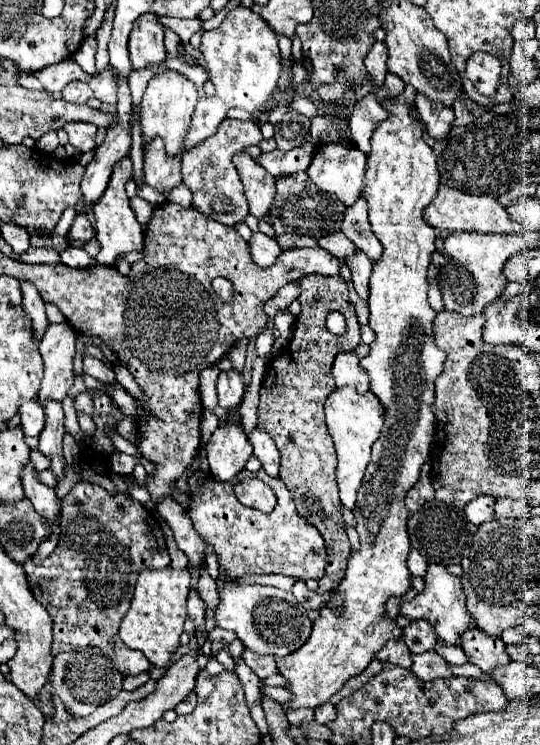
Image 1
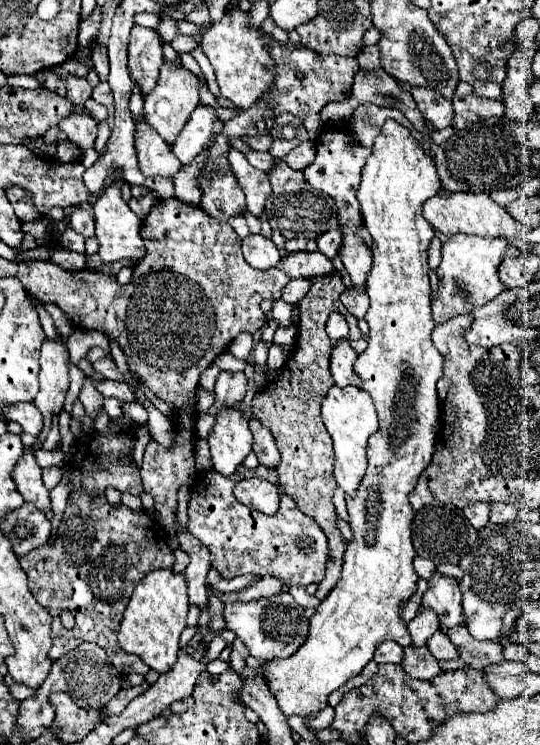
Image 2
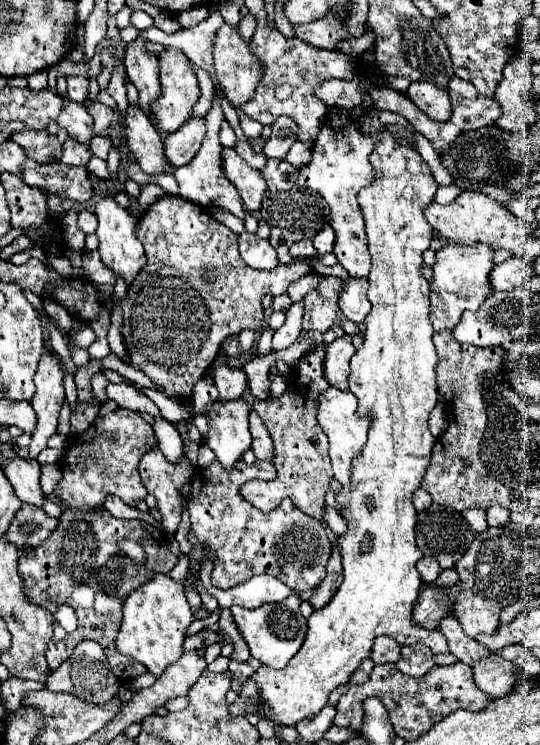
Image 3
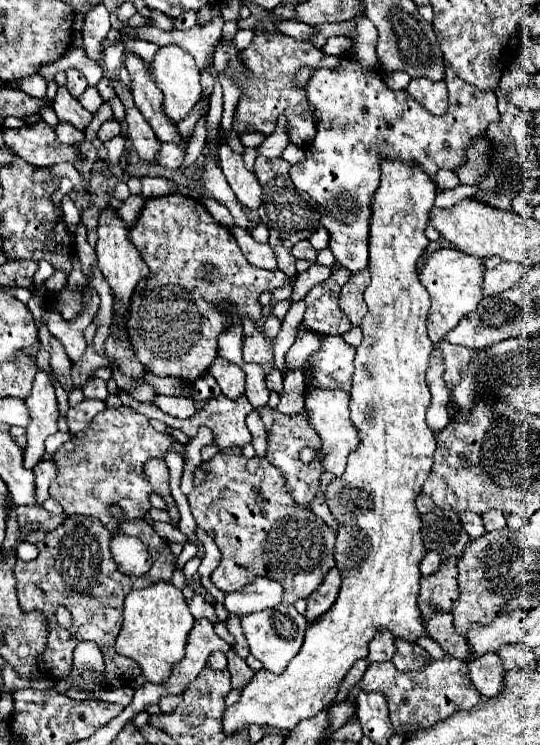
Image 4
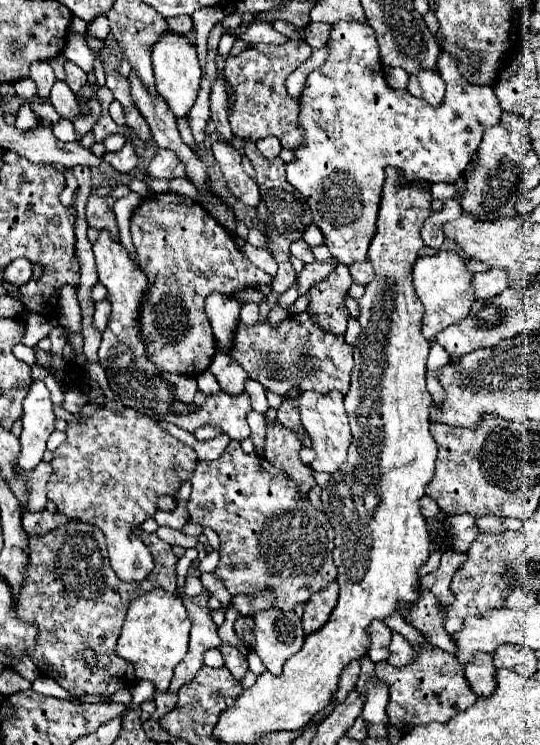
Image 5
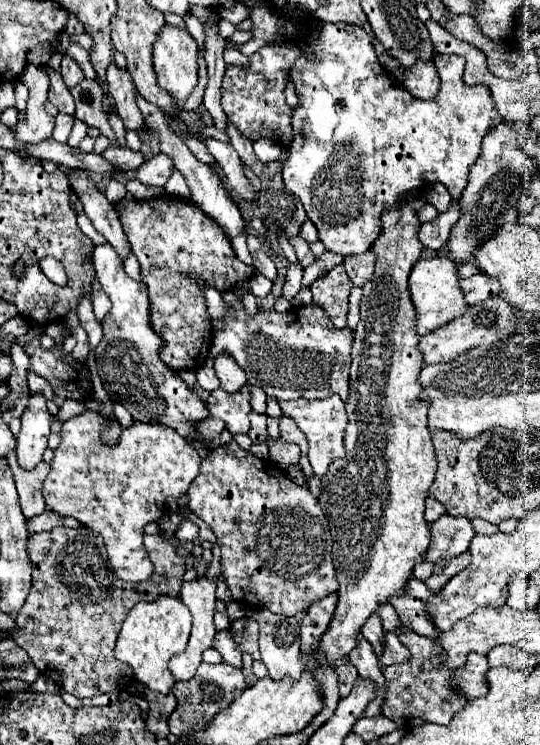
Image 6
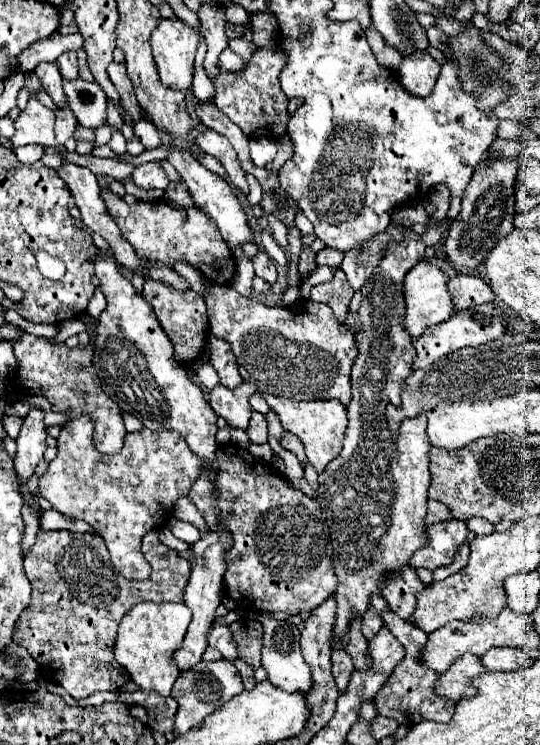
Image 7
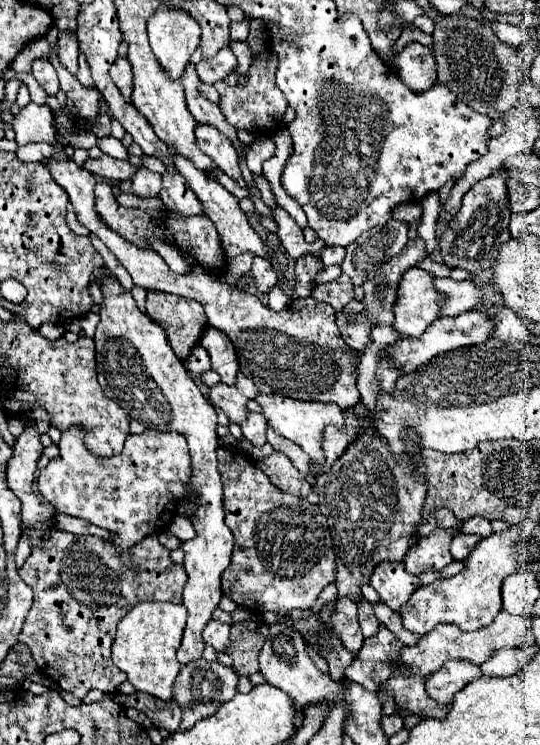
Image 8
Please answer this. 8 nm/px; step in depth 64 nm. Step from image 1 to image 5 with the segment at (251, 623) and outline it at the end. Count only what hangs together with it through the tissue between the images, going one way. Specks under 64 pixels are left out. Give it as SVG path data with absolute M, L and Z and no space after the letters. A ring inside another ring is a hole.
M278 608L260 610L254 616L256 620L256 648L254 652L260 656L268 672L274 676L282 674L284 662L296 654L304 644L302 620L296 612L280 612Z

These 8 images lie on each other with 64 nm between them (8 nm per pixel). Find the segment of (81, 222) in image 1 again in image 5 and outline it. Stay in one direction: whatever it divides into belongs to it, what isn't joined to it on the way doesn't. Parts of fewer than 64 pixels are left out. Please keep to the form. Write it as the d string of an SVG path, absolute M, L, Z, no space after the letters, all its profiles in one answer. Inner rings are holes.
M90 194L88 196L88 204L86 204L86 222L96 228L96 230L106 230L110 232L112 238L120 240L118 234L118 226L116 226L116 218L114 218L114 210L106 204L104 198Z

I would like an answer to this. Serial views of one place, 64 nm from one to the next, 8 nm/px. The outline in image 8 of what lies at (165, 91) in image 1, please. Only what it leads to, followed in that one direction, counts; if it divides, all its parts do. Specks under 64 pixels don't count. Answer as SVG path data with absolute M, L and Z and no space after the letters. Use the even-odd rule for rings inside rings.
M160 8L148 20L148 38L152 52L164 70L172 76L172 80L180 80L186 64L190 62L190 54L200 44L200 26L186 12Z

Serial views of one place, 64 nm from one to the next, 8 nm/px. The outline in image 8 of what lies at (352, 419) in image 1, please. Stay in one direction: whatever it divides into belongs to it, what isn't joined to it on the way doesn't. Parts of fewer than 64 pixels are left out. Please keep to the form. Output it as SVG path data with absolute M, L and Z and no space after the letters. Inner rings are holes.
M258 394L256 402L262 406L262 414L268 420L268 426L292 440L294 444L298 444L310 458L314 460L324 460L324 452L320 448L320 438L322 438L322 430L328 424L344 424L344 416L342 410L336 408L336 404L320 404L320 402L304 402L304 400L294 400L288 396L278 396L278 394Z

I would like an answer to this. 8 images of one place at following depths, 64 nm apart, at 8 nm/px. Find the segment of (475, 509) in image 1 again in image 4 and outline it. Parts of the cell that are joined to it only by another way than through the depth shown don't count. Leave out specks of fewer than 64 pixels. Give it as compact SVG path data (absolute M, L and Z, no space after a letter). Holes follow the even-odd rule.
M462 512L462 514L460 514L460 524L462 524L464 532L466 532L472 540L476 540L476 538L480 538L480 536L484 534L482 518L480 518L478 514L474 514L474 512Z

